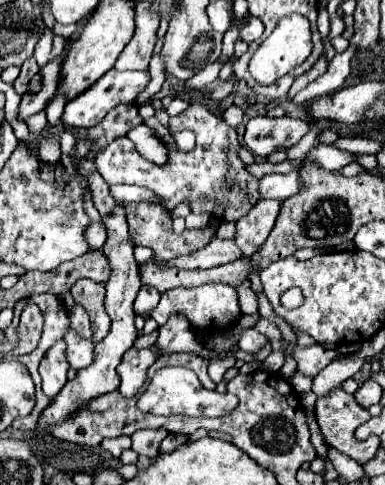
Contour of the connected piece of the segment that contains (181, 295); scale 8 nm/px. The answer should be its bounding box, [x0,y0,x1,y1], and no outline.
[150,284,240,334]

